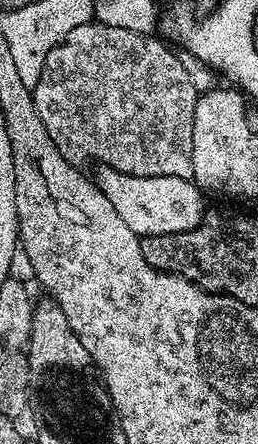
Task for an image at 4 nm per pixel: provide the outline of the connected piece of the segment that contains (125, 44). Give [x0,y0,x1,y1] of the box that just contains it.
[32,22,200,179]

